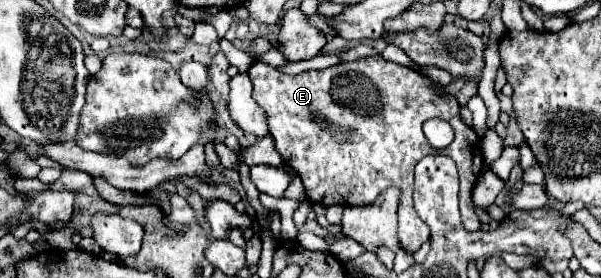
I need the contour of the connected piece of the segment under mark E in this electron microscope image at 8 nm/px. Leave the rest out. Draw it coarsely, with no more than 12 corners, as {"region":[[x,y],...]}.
{"region":[[382,56],[296,76],[254,60],[252,98],[312,204],[412,206],[422,124],[446,120],[466,230],[482,140],[420,72]]}

